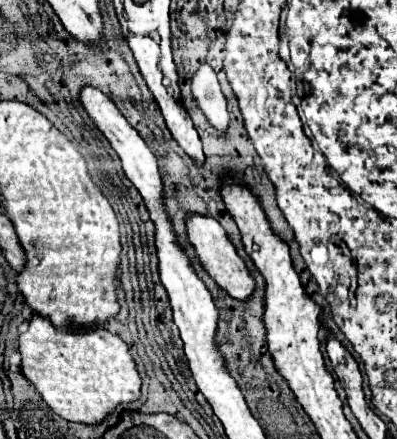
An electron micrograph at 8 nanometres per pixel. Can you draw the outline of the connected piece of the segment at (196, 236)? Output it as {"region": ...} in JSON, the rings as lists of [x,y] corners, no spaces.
{"region":[[[188,215],[186,217],[186,227],[188,227],[190,243],[194,245],[204,269],[218,283],[218,287],[228,291],[238,301],[250,301],[250,297],[252,297],[252,293],[256,289],[254,277],[250,275],[250,271],[246,267],[246,261],[238,255],[238,251],[236,251],[234,243],[230,241],[228,233],[224,231],[224,227],[216,219],[206,217],[206,215]]]}

